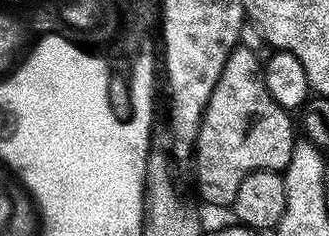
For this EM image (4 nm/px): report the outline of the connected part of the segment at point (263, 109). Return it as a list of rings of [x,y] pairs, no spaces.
[[[235,47],[228,55],[228,59],[224,63],[224,67],[220,71],[220,75],[216,79],[216,85],[212,87],[212,93],[206,104],[206,110],[202,112],[202,124],[198,126],[198,136],[193,142],[194,148],[194,173],[198,176],[198,193],[210,205],[226,205],[226,207],[233,206],[236,199],[236,191],[240,191],[240,183],[244,183],[246,176],[252,171],[264,171],[265,169],[272,169],[275,171],[285,170],[286,164],[292,159],[294,154],[294,147],[296,144],[296,121],[293,116],[284,108],[280,107],[280,103],[276,103],[272,99],[272,95],[268,91],[268,87],[262,78],[262,70],[264,68],[263,62],[258,61],[258,57],[250,49],[242,49],[243,47]]]

